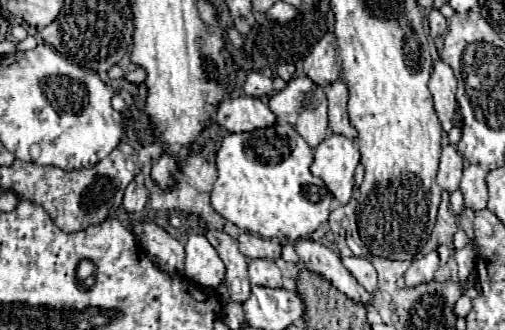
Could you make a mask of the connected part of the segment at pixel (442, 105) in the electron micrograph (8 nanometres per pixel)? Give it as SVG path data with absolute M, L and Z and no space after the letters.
M439 61L433 67L431 79L429 79L429 91L433 95L433 105L435 105L435 113L441 123L441 129L449 133L453 127L455 109L457 109L457 101L455 101L457 83L451 67L445 65L443 61Z

